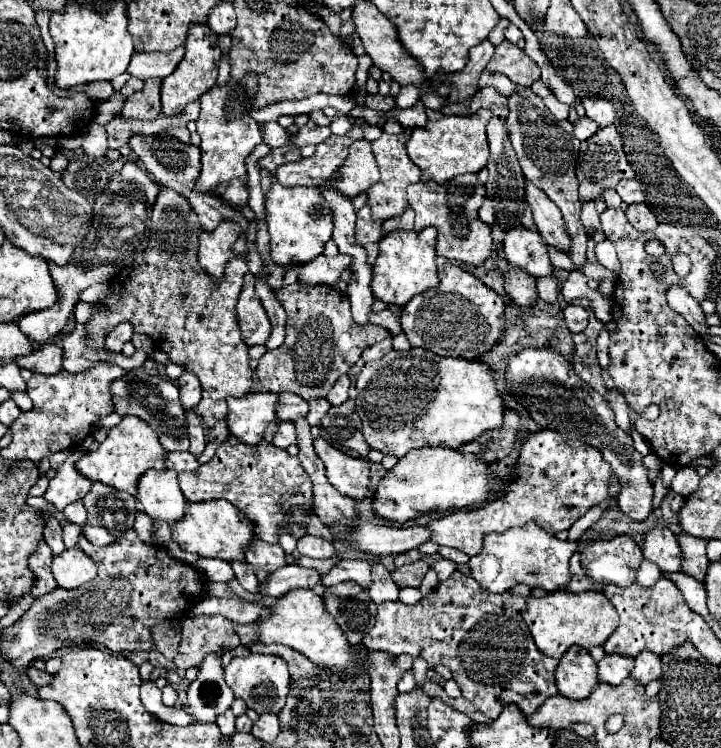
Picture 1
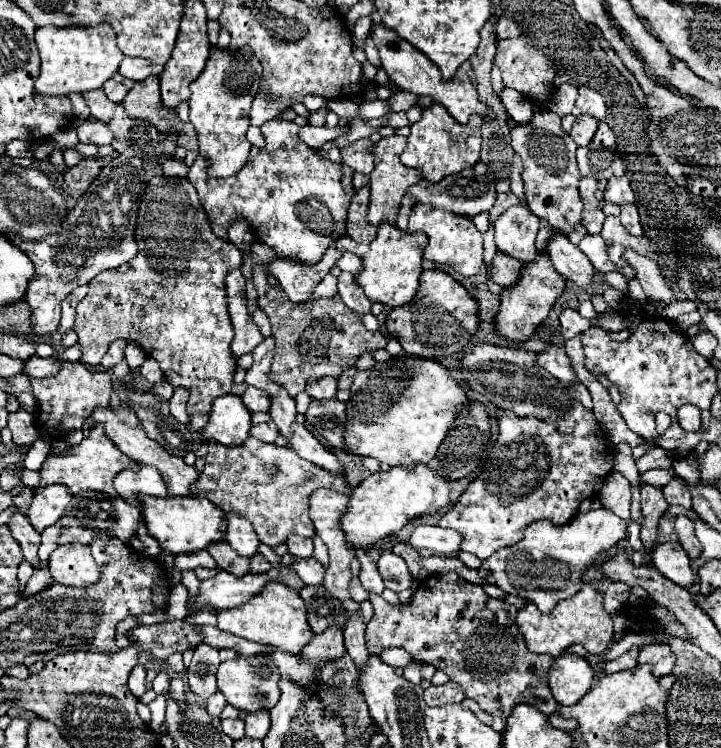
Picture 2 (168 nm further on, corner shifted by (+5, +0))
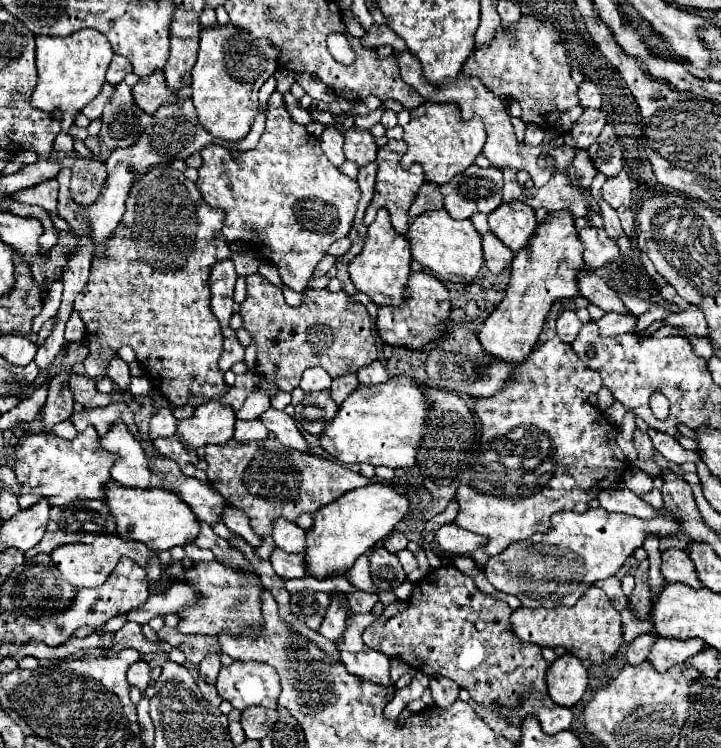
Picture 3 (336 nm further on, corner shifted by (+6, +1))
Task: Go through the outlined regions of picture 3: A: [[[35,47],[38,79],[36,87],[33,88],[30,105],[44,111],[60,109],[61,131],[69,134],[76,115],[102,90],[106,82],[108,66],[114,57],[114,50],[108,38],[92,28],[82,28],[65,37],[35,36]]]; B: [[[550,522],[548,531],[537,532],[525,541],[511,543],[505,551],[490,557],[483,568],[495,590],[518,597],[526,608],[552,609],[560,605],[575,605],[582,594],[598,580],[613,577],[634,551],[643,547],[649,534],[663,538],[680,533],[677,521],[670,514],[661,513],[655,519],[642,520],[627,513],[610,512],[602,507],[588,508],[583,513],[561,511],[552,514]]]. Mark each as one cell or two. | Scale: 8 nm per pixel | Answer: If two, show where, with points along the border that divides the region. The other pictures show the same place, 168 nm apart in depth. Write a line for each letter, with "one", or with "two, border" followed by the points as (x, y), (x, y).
A: one
B: one

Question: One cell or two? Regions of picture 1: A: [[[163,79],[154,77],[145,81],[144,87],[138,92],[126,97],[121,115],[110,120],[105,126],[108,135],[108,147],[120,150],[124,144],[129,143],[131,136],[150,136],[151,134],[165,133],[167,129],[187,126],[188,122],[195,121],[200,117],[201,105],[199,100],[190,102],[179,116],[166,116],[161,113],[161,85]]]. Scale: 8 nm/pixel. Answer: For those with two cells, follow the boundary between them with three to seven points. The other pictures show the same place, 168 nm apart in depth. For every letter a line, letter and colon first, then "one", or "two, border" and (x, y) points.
A: two, border (160, 112), (151, 120), (135, 119), (120, 115)

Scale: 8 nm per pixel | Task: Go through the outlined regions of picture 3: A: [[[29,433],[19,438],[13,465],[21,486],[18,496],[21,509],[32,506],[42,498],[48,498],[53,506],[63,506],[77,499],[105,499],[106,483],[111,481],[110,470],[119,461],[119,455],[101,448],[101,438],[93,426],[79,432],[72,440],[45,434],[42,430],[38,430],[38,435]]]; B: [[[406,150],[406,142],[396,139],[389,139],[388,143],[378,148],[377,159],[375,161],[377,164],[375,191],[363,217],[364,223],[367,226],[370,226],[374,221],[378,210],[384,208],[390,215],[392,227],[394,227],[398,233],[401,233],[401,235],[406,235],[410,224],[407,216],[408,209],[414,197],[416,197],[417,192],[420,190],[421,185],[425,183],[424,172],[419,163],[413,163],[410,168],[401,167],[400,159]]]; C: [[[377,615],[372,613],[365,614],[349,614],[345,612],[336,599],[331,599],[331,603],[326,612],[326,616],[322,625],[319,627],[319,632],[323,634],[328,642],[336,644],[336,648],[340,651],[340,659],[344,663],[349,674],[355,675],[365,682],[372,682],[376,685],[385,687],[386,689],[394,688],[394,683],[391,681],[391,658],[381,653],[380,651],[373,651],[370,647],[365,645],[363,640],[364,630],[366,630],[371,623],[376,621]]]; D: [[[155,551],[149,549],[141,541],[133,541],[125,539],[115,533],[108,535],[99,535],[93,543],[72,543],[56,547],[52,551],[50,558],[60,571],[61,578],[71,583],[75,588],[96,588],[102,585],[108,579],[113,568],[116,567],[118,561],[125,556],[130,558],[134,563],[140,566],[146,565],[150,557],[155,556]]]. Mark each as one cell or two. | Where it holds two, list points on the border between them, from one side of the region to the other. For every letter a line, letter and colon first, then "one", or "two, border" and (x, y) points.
A: one
B: one
C: two, border (350, 614), (345, 621), (342, 636), (334, 643)
D: one

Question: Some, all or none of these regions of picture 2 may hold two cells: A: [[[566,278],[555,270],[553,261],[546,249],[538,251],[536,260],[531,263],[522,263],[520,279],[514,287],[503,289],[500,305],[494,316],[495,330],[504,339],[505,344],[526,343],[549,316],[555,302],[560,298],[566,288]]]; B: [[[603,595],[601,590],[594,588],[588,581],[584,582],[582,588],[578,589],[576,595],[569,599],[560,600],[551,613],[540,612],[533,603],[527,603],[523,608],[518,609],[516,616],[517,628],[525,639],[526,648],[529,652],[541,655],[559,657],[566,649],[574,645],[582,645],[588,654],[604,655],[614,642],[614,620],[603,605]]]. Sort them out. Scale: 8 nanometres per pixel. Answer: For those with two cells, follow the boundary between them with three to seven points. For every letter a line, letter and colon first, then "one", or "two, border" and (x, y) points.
A: one
B: one

